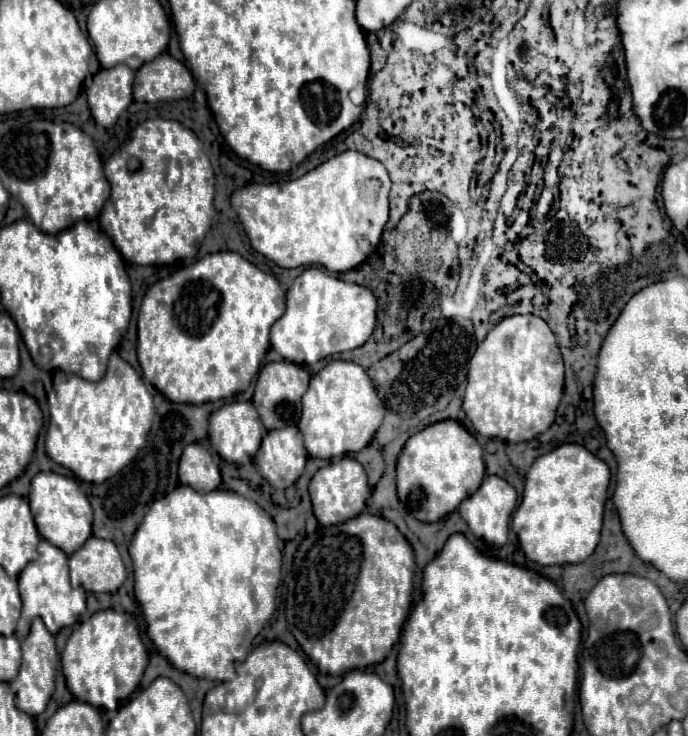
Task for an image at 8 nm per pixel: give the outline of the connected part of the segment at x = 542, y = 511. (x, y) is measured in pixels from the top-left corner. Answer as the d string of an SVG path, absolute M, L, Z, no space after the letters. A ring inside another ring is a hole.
M565 443L541 455L531 465L525 479L523 501L511 521L529 561L539 565L581 563L595 551L603 525L609 477L607 463L577 443Z

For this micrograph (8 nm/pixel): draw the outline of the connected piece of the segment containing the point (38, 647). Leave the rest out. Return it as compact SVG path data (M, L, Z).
M33 619L29 635L21 641L21 651L23 651L23 657L21 657L18 675L7 683L9 683L12 693L15 695L13 705L17 709L25 711L27 715L35 717L35 715L45 711L47 701L51 699L51 695L55 691L55 673L57 673L59 663L59 653L57 647L55 647L55 637L47 631L47 627L43 625L41 619Z

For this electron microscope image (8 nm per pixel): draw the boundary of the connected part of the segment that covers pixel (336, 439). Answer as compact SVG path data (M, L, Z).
M331 361L317 375L303 395L303 413L299 429L303 431L305 447L311 457L331 459L345 453L355 453L367 447L383 421L383 403L365 369L351 361Z

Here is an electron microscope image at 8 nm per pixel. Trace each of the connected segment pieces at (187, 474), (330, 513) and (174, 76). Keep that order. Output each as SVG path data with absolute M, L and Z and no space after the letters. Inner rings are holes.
M191 443L183 449L183 455L179 459L179 481L183 485L195 487L195 491L219 489L219 467L213 463L211 453L203 445Z
M343 457L337 463L331 463L331 465L319 469L309 483L313 513L319 521L319 525L323 525L323 527L343 523L355 515L363 513L369 493L371 493L371 489L367 485L367 473L365 473L363 465L359 461L355 461L353 457Z
M169 53L159 55L151 63L145 63L135 73L133 99L141 103L173 101L191 97L195 89L191 71Z

